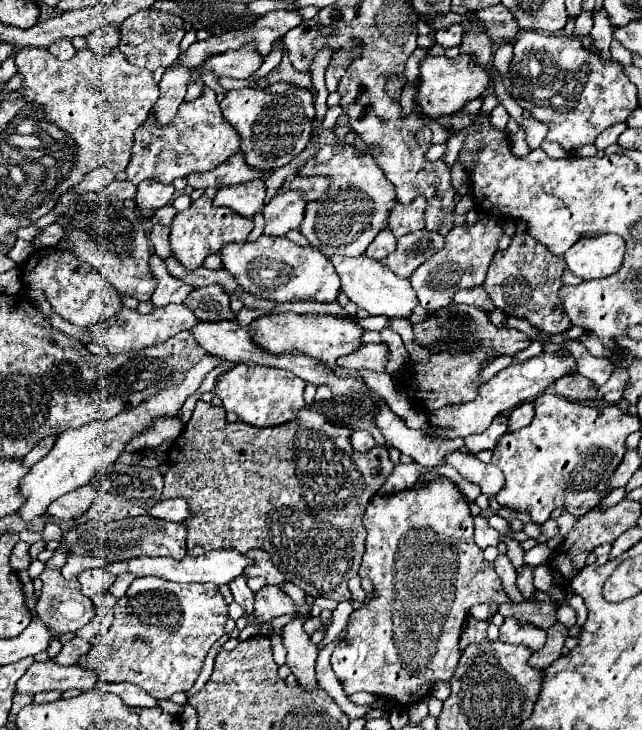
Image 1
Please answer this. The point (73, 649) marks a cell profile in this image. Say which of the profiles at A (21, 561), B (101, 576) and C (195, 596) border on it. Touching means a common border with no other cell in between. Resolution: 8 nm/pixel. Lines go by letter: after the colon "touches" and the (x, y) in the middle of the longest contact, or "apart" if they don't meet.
A: apart
B: apart
C: touches (84, 653)

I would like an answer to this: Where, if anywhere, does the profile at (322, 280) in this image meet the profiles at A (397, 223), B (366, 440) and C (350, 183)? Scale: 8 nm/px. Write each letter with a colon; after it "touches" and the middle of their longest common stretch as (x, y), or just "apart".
A: apart
B: apart
C: touches (319, 250)

